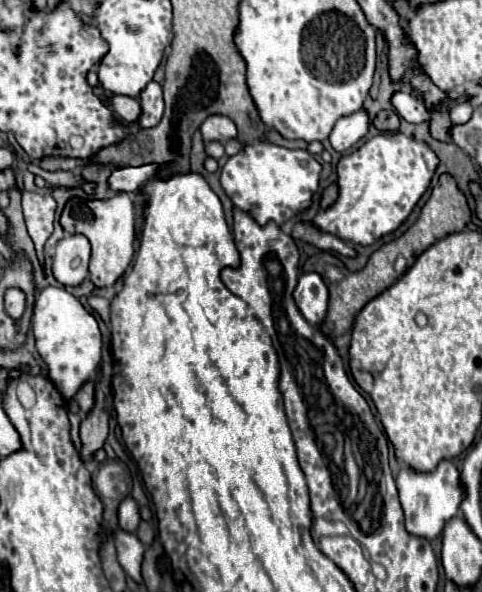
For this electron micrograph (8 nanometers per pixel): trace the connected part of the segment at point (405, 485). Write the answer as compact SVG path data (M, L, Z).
M441 461L431 473L415 473L413 469L401 469L397 475L399 499L405 511L405 525L411 535L435 539L445 523L457 515L463 501L463 487L459 485L459 471L451 461Z

